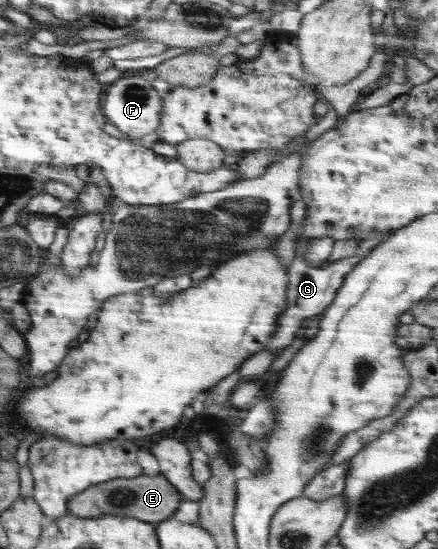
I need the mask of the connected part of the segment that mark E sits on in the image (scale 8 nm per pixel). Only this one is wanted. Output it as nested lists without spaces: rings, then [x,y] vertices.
[[[163,473],[148,476],[141,474],[133,478],[116,478],[104,483],[93,485],[67,502],[67,514],[73,513],[79,518],[113,515],[118,517],[133,517],[145,522],[160,523],[171,518],[179,506],[183,496],[167,481]]]

